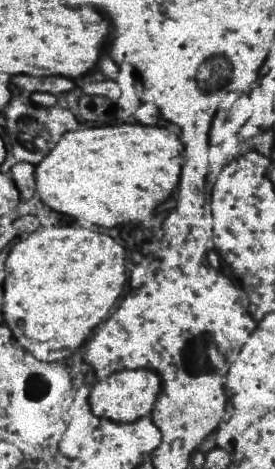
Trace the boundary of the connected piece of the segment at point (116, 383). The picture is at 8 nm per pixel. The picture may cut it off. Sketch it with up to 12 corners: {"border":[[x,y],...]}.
{"border":[[115,371],[89,391],[97,419],[133,423],[151,413],[159,377]]}

